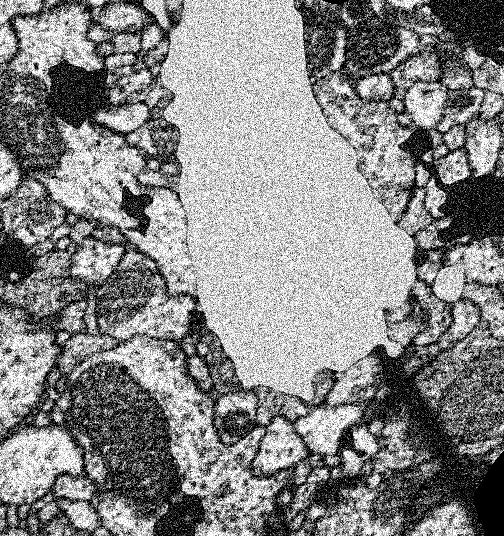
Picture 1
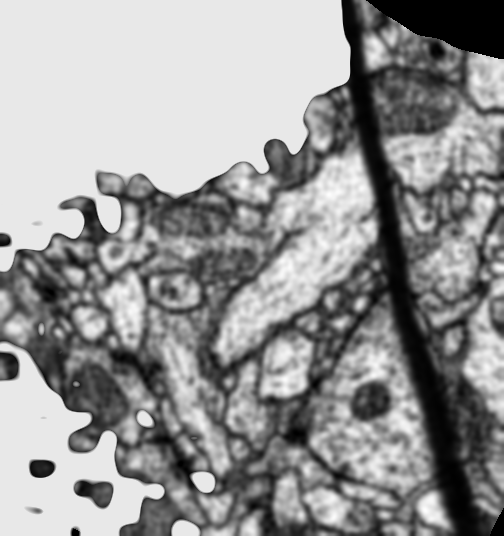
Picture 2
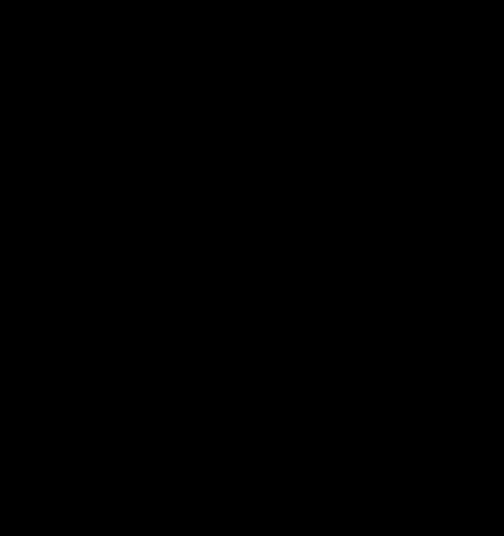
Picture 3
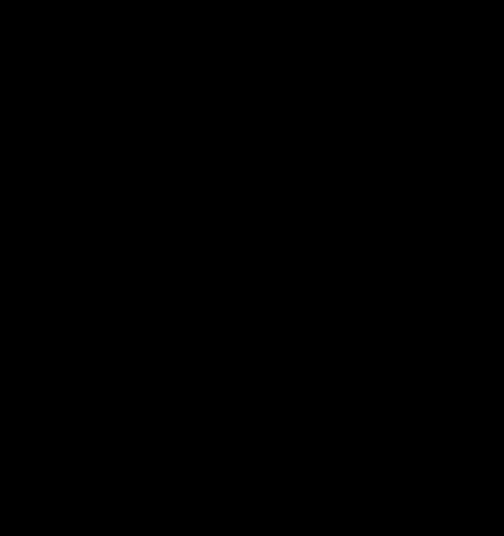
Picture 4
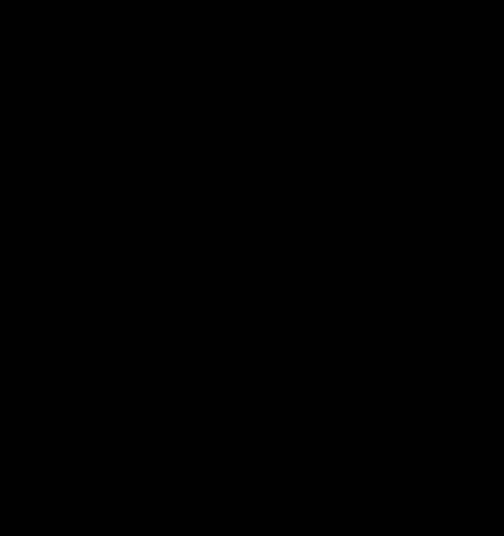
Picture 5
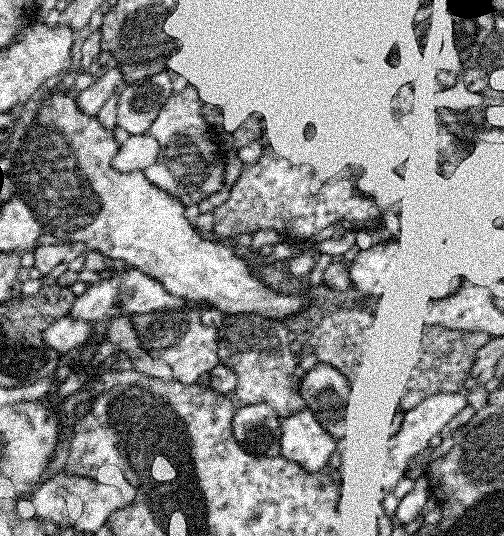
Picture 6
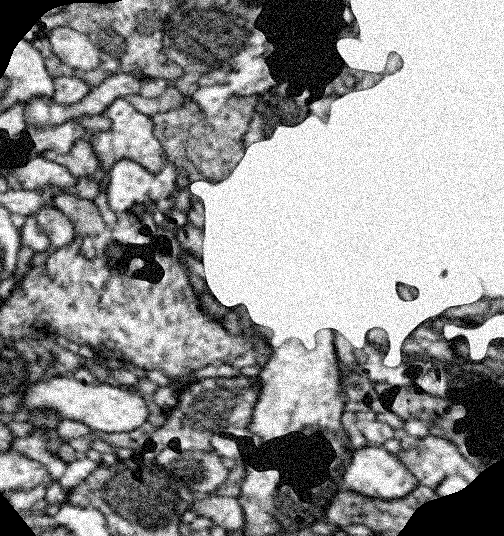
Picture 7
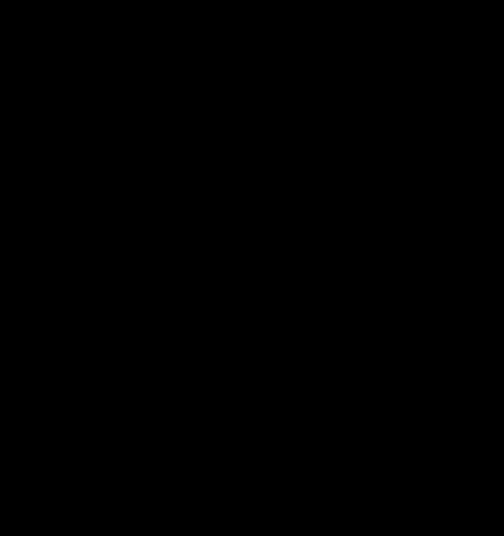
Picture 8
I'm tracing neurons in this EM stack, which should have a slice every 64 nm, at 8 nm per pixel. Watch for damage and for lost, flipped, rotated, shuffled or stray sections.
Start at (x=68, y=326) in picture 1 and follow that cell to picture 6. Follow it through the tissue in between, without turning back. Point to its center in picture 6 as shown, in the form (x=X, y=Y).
(x=66, y=334)

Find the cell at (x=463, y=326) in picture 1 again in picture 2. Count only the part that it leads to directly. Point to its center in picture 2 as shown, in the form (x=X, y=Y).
(x=217, y=508)

